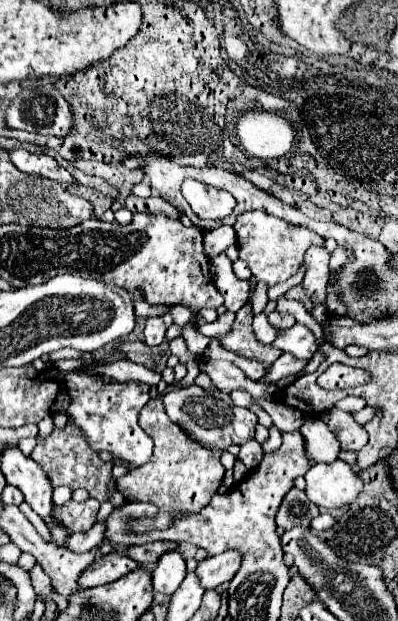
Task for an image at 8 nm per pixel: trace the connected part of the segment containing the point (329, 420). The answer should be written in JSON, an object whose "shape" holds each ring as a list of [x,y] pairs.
{"shape":[[[333,407],[333,409],[325,411],[321,415],[321,419],[337,435],[337,439],[341,441],[341,449],[359,451],[367,443],[367,431],[363,429],[363,425],[359,425],[353,419],[351,413],[345,413],[345,411],[339,411],[337,407]]]}

